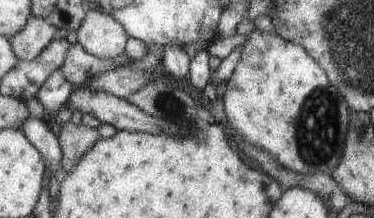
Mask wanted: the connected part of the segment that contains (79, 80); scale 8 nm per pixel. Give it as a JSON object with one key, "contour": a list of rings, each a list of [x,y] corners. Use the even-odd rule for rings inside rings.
{"contour":[[[79,43],[70,45],[66,58],[59,70],[74,87],[87,83],[96,75],[106,71],[113,71],[119,67],[126,67],[131,62],[130,58],[121,53],[112,59],[100,59],[88,53]]]}

